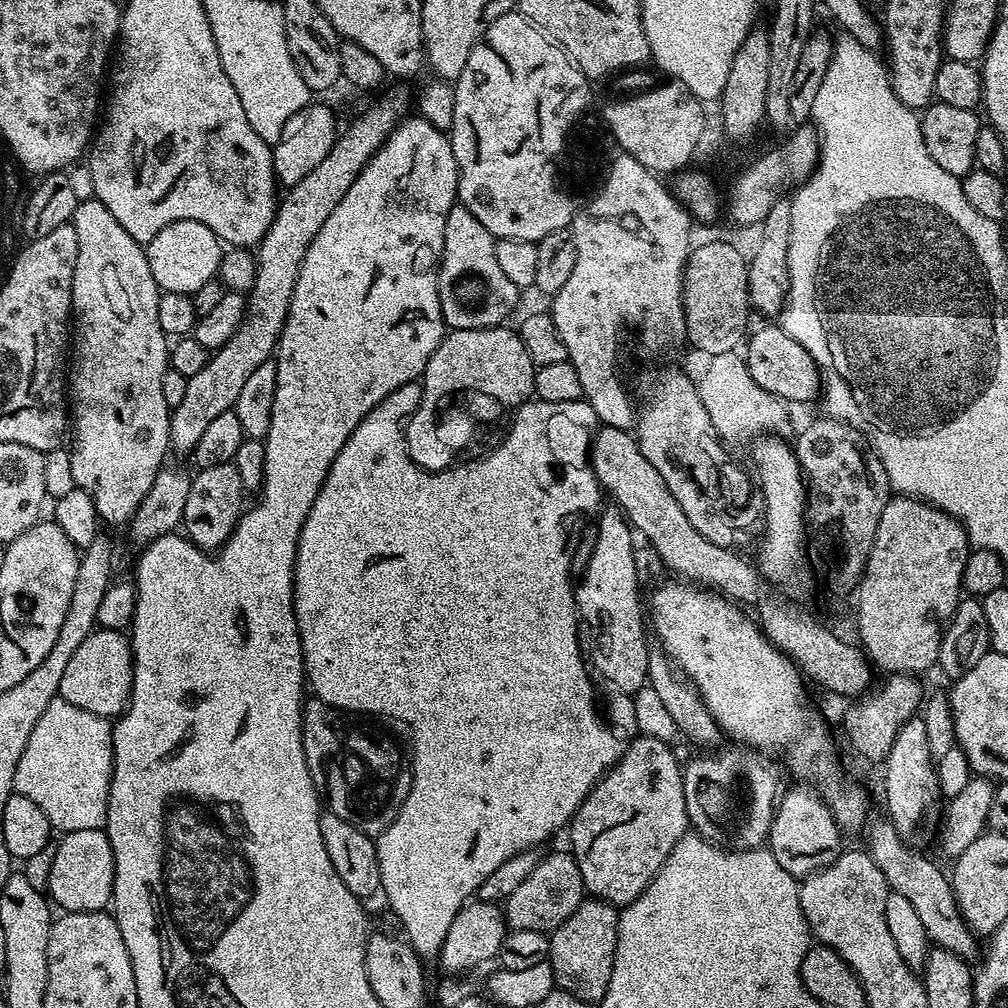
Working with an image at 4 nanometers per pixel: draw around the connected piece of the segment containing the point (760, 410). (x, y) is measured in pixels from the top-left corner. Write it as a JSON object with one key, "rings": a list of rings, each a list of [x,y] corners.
{"rings":[[[739,351],[711,357],[704,373],[698,376],[700,397],[714,422],[714,430],[727,438],[735,432],[760,432],[756,434],[784,434],[788,428],[788,412],[785,401],[770,395],[754,378],[750,378],[748,361]]]}

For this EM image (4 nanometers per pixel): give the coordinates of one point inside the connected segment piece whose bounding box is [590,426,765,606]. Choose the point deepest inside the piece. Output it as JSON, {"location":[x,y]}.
{"location":[616,459]}

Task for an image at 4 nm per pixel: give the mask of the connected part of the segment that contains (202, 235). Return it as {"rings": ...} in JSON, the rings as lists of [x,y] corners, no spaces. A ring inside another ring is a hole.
{"rings":[[[183,220],[170,222],[166,230],[158,230],[154,238],[146,245],[150,274],[154,274],[154,282],[161,292],[177,292],[191,294],[197,292],[206,282],[217,279],[220,271],[222,242],[202,222]]]}

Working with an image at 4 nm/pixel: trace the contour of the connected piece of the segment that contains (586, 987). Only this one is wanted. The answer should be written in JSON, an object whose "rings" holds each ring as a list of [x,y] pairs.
{"rings":[[[586,898],[578,910],[562,922],[562,926],[550,933],[547,961],[553,966],[555,987],[559,991],[574,994],[580,1000],[603,1001],[606,986],[610,986],[610,970],[614,970],[619,921],[617,905],[597,898]]]}

